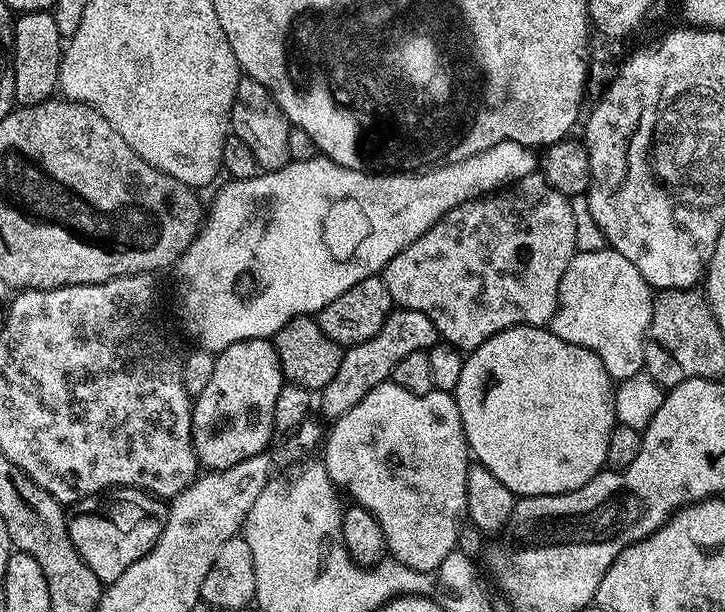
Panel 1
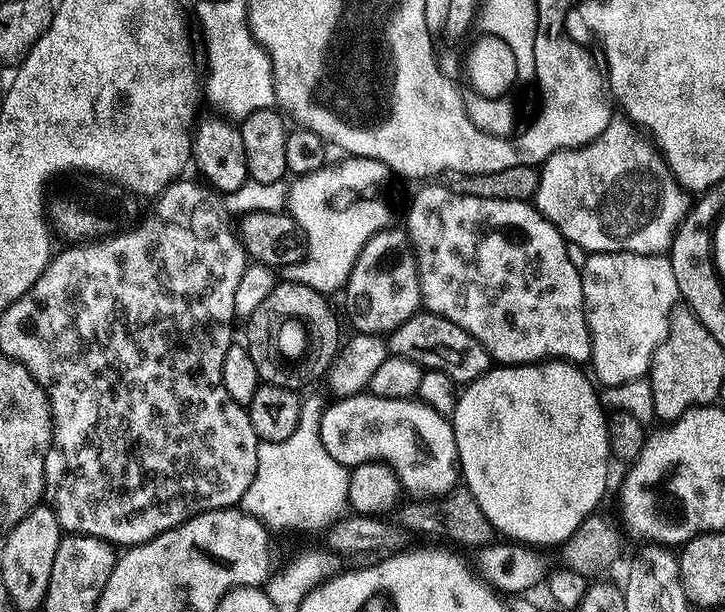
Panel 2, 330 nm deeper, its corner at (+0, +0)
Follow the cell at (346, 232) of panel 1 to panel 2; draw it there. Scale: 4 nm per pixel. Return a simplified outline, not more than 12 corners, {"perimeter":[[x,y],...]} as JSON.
{"perimeter":[[364,156],[295,177],[306,255],[283,269],[325,294],[389,227],[390,173]]}

